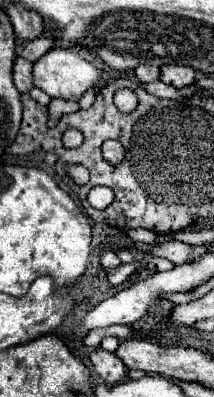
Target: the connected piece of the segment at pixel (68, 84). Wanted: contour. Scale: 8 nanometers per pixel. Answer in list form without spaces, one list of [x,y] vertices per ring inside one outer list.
[[[54,48],[34,62],[34,86],[52,98],[80,100],[82,94],[100,84],[100,70],[66,48]]]

